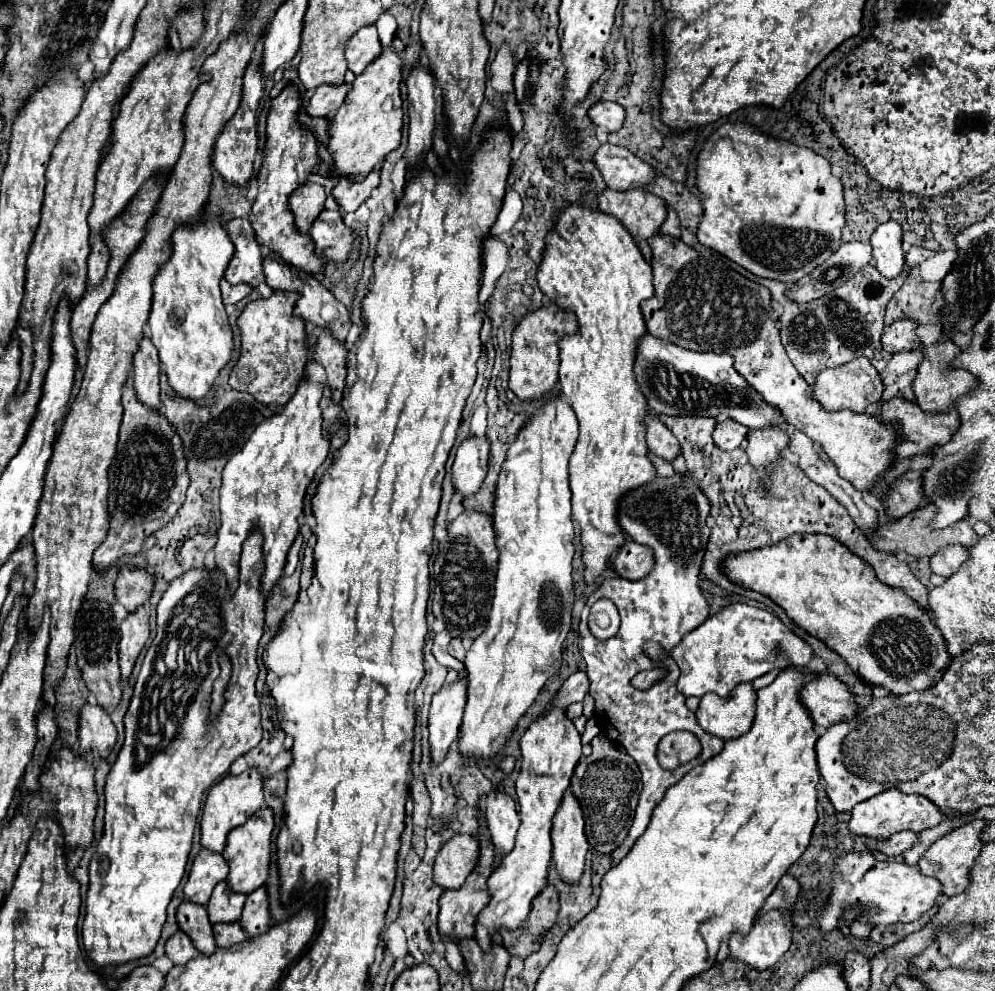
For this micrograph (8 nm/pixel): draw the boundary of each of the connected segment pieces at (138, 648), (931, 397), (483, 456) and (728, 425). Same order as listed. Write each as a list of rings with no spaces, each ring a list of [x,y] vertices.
[[[139,607],[121,623],[121,641],[119,641],[119,665],[121,679],[127,681],[133,665],[143,651],[149,639],[149,611],[147,607]]]
[[[945,341],[945,343],[935,343],[931,347],[927,347],[923,351],[923,361],[917,369],[917,377],[913,381],[913,391],[917,395],[917,405],[927,411],[927,413],[947,413],[955,401],[965,395],[967,391],[973,391],[979,383],[979,379],[975,375],[971,375],[969,371],[963,369],[955,369],[951,363],[953,359],[961,353],[961,349],[953,343],[953,341]]]
[[[467,437],[459,449],[453,463],[453,487],[463,501],[477,495],[481,483],[487,475],[489,463],[489,441]]]
[[[725,419],[723,423],[717,423],[715,431],[713,431],[713,439],[717,441],[717,445],[723,451],[733,451],[737,447],[741,447],[741,443],[747,439],[749,429],[737,421]]]

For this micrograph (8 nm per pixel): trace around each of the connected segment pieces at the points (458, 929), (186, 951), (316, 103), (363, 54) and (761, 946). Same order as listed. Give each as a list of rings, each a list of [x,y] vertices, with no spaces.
[[[481,815],[481,833],[479,833],[479,843],[481,843],[481,855],[479,855],[479,865],[475,867],[473,875],[469,875],[469,879],[465,881],[465,887],[461,889],[451,889],[447,893],[441,895],[439,899],[439,935],[453,939],[455,943],[459,939],[469,939],[473,935],[473,923],[475,917],[479,915],[481,907],[485,907],[485,903],[489,901],[489,893],[487,893],[487,877],[491,875],[491,865],[493,865],[493,843],[489,839],[489,831],[485,827],[485,819]]]
[[[177,931],[173,937],[169,937],[169,941],[165,945],[165,955],[175,965],[185,965],[197,955],[197,949],[193,947],[193,941],[189,939],[189,935],[185,931]]]
[[[341,83],[341,85],[321,85],[315,89],[311,101],[307,103],[307,113],[315,115],[315,117],[333,117],[337,113],[337,109],[341,107],[341,103],[345,101],[349,93],[349,85]]]
[[[375,25],[363,27],[361,31],[357,31],[357,35],[353,35],[353,39],[347,43],[345,49],[345,57],[349,63],[349,69],[355,75],[361,75],[369,63],[373,63],[379,55],[381,55],[381,41],[377,35]]]
[[[769,911],[755,921],[749,935],[733,935],[729,939],[729,955],[753,969],[769,969],[789,949],[789,929],[791,925],[785,913]]]

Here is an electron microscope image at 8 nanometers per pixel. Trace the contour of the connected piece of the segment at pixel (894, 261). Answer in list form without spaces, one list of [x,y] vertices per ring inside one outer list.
[[[895,221],[881,223],[871,235],[875,267],[887,279],[901,275],[905,267],[905,253],[901,249],[901,243],[903,243],[903,231],[901,225]]]

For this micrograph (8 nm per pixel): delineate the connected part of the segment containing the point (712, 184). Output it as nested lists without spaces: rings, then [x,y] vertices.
[[[725,123],[705,141],[695,161],[695,173],[697,189],[705,195],[705,213],[697,229],[699,243],[719,251],[753,275],[795,283],[839,249],[845,227],[843,183],[831,173],[831,163],[823,155],[765,135],[749,123]]]

